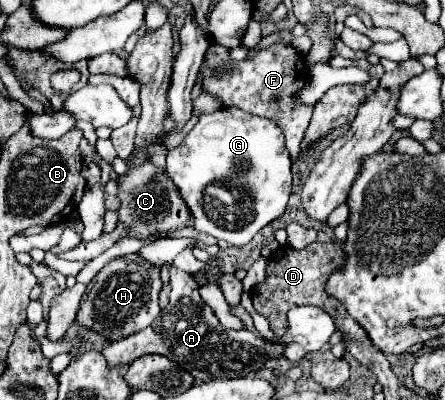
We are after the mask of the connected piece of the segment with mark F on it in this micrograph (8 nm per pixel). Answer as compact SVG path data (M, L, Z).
M273 44L269 48L263 48L259 50L253 58L245 58L245 60L231 60L229 56L229 50L227 48L221 48L221 46L211 46L205 54L205 60L203 60L203 74L201 74L201 92L205 94L213 94L221 106L237 106L245 112L253 112L253 114L259 114L259 116L265 116L265 118L271 118L277 122L277 126L283 128L283 134L287 138L287 148L289 148L289 154L291 154L291 162L297 160L299 156L299 146L301 146L301 140L305 136L305 130L311 122L311 114L313 114L313 106L297 106L295 108L295 102L299 100L299 94L301 90L305 88L305 64L301 60L301 56L293 50L293 48L285 48L281 44Z

